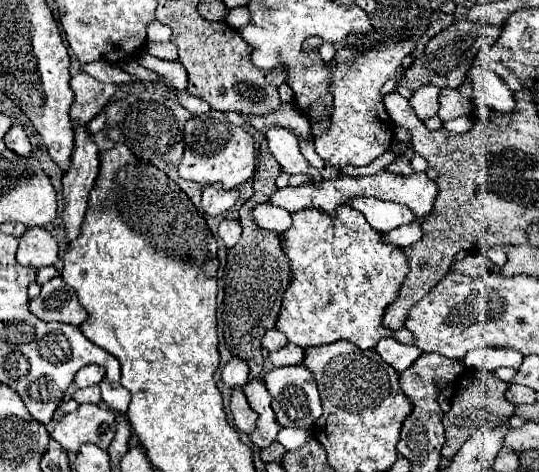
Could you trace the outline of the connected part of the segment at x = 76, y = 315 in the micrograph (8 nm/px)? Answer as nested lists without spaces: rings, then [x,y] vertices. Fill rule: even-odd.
[[[61,276],[51,278],[41,286],[41,294],[29,302],[31,314],[45,322],[67,322],[79,326],[87,318],[85,308],[79,304],[75,290],[63,282]]]

